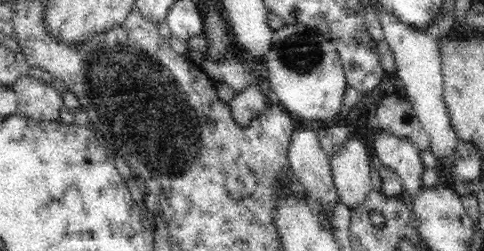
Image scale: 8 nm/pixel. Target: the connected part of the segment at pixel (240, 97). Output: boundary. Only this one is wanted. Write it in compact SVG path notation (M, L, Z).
M252 84L249 88L236 93L235 97L230 100L231 115L236 124L243 128L253 124L257 116L266 110L271 102L271 95L266 94L259 85Z

